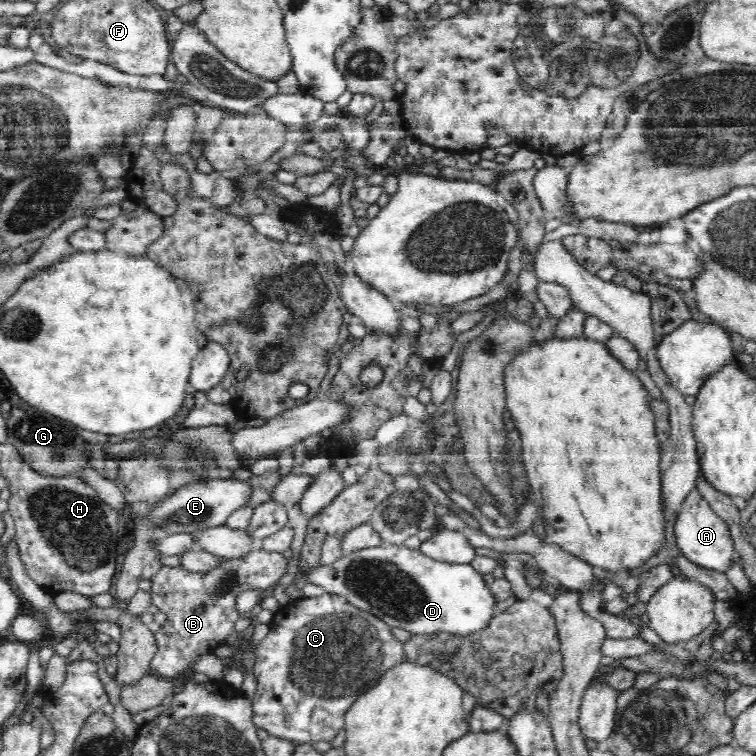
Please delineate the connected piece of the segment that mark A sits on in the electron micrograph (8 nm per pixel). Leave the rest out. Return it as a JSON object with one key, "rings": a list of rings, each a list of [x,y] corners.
{"rings":[[[694,487],[683,500],[674,521],[674,538],[680,553],[693,564],[716,572],[728,571],[735,562],[735,540],[728,525],[712,510],[708,501]]]}

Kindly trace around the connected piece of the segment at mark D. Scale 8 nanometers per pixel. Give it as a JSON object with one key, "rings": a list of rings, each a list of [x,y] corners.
{"rings":[[[405,544],[372,548],[362,548],[360,551],[346,553],[334,564],[320,566],[312,571],[300,573],[298,578],[304,578],[310,584],[318,584],[327,592],[346,598],[358,609],[377,616],[381,622],[391,628],[402,628],[410,634],[450,632],[472,633],[484,629],[490,624],[494,615],[495,599],[488,584],[471,564],[449,564],[447,561],[433,560],[423,554],[421,549],[410,550]]]}

